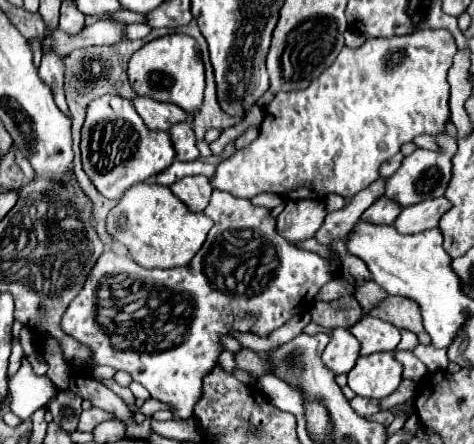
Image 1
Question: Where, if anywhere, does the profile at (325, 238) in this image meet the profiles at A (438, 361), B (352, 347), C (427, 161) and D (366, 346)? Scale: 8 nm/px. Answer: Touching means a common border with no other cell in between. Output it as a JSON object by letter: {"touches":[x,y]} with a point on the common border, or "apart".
{"A":"apart","B":"apart","C":{"touches":[384,186]},"D":"apart"}

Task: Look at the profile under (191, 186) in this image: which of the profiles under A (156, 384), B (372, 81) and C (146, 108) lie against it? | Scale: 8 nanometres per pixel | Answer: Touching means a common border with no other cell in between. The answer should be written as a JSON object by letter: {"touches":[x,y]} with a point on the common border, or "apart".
{"A":{"touches":[208,201]},"B":{"touches":[210,183]},"C":"apart"}

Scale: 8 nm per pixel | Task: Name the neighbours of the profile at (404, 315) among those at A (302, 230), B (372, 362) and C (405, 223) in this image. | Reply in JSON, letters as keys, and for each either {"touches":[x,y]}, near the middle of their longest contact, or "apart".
{"A":"apart","B":"apart","C":"apart"}

